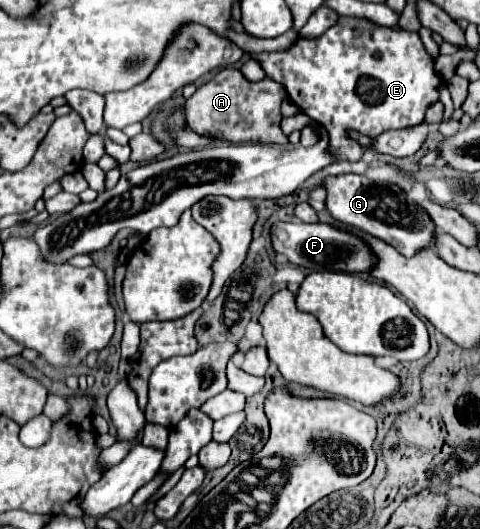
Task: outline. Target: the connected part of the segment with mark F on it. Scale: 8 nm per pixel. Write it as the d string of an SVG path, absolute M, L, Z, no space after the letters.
M280 221L272 225L270 237L272 237L272 247L276 253L284 253L290 263L298 267L306 267L310 271L326 269L326 271L360 273L360 271L370 271L376 261L368 245L362 239L326 223L310 225L310 223L300 223L300 221L290 221L290 223Z

